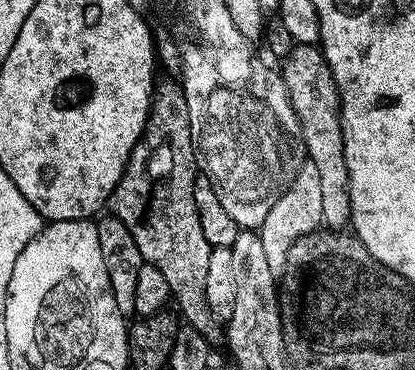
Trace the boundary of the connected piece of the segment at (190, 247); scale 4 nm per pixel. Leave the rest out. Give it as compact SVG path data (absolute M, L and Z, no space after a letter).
M177 81L157 83L154 101L150 108L150 118L146 121L146 131L141 140L134 145L134 151L126 165L126 172L116 184L112 195L113 217L118 218L132 232L132 240L136 240L136 248L140 248L140 256L147 266L160 268L164 272L164 280L168 280L168 288L173 301L178 301L182 309L181 317L195 328L206 328L212 319L212 311L208 301L210 284L210 246L205 239L198 215L194 184L196 177L196 159L192 144L192 128L188 120L188 104L186 92Z

